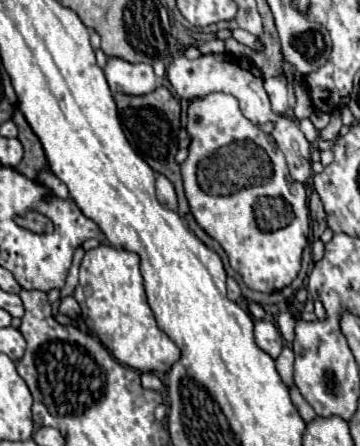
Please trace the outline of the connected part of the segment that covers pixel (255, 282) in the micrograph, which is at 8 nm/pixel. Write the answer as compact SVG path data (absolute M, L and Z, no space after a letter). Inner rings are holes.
M211 93L203 99L195 99L189 103L187 115L191 145L189 157L181 165L181 175L195 221L223 247L231 267L243 277L243 283L249 289L265 293L281 291L297 277L301 253L310 233L305 185L289 175L287 161L275 147L271 135L259 131L257 125L243 117L233 95ZM261 195L283 197L289 201L295 213L293 223L273 233L259 231L253 217L253 203Z

